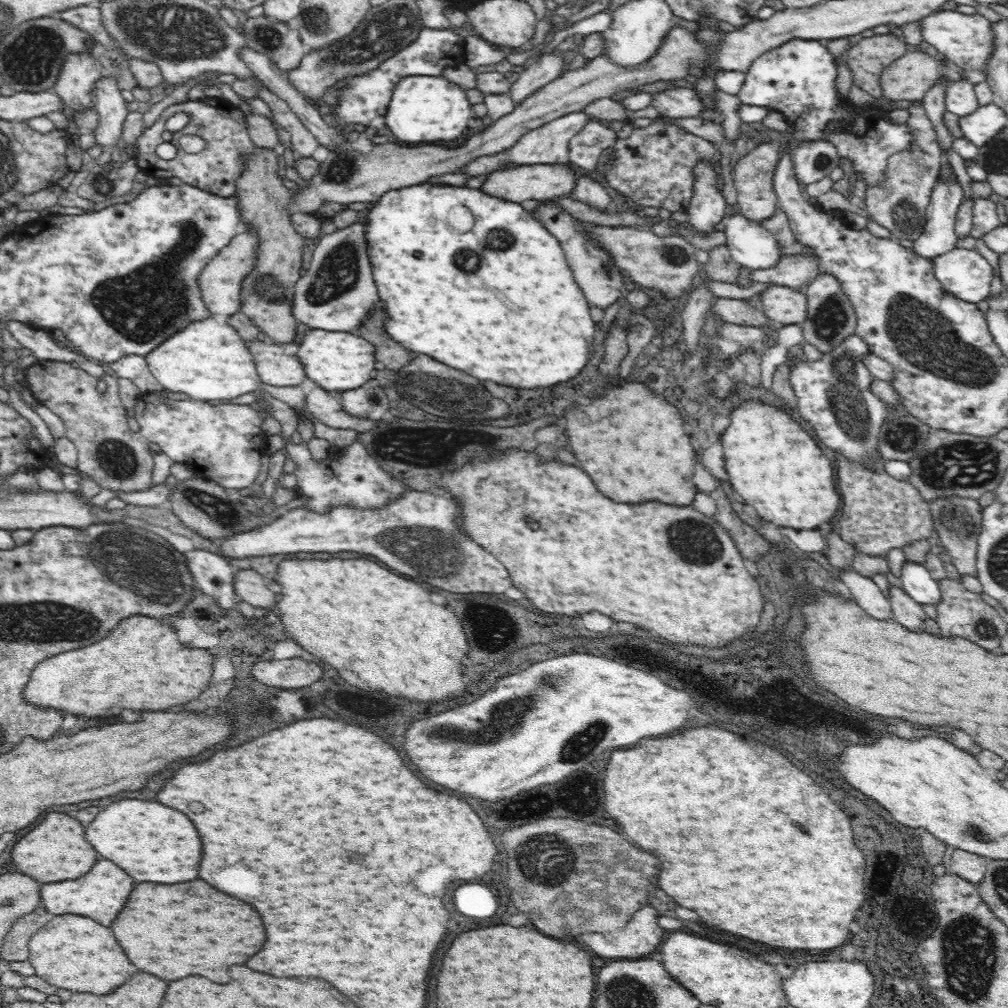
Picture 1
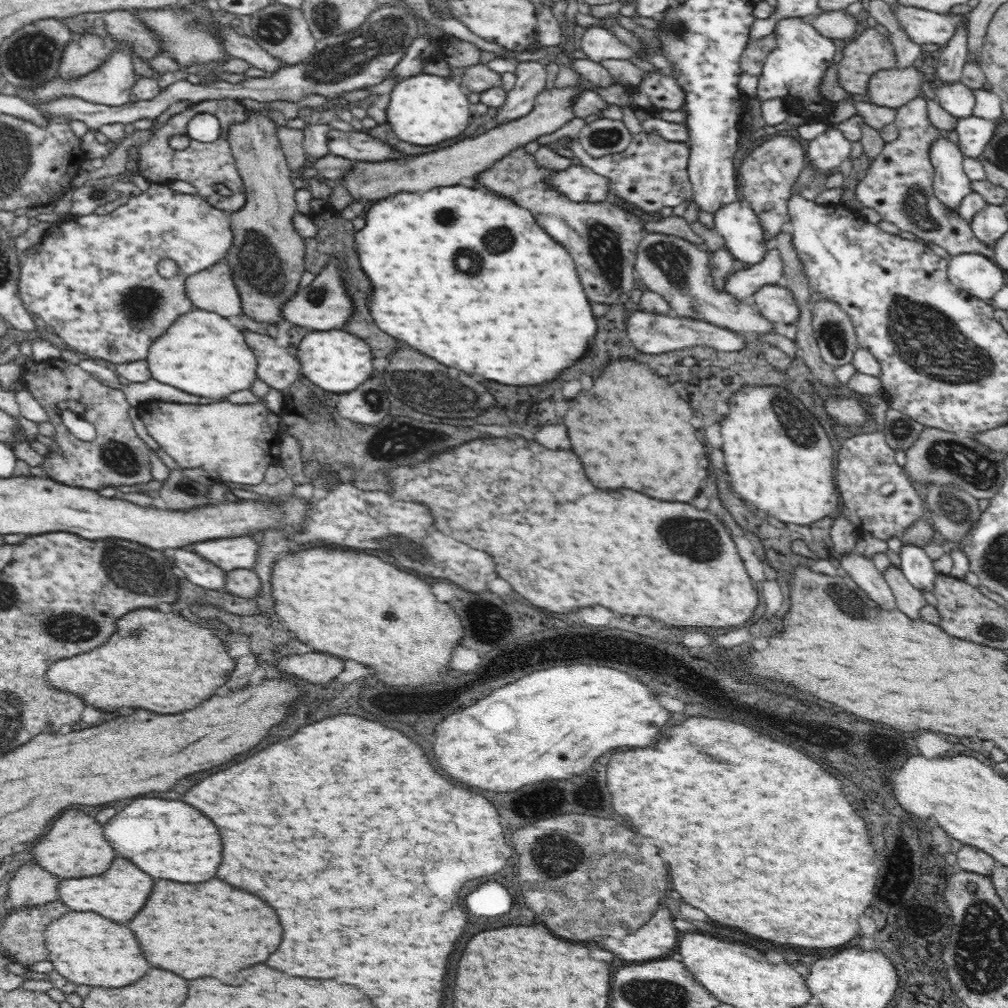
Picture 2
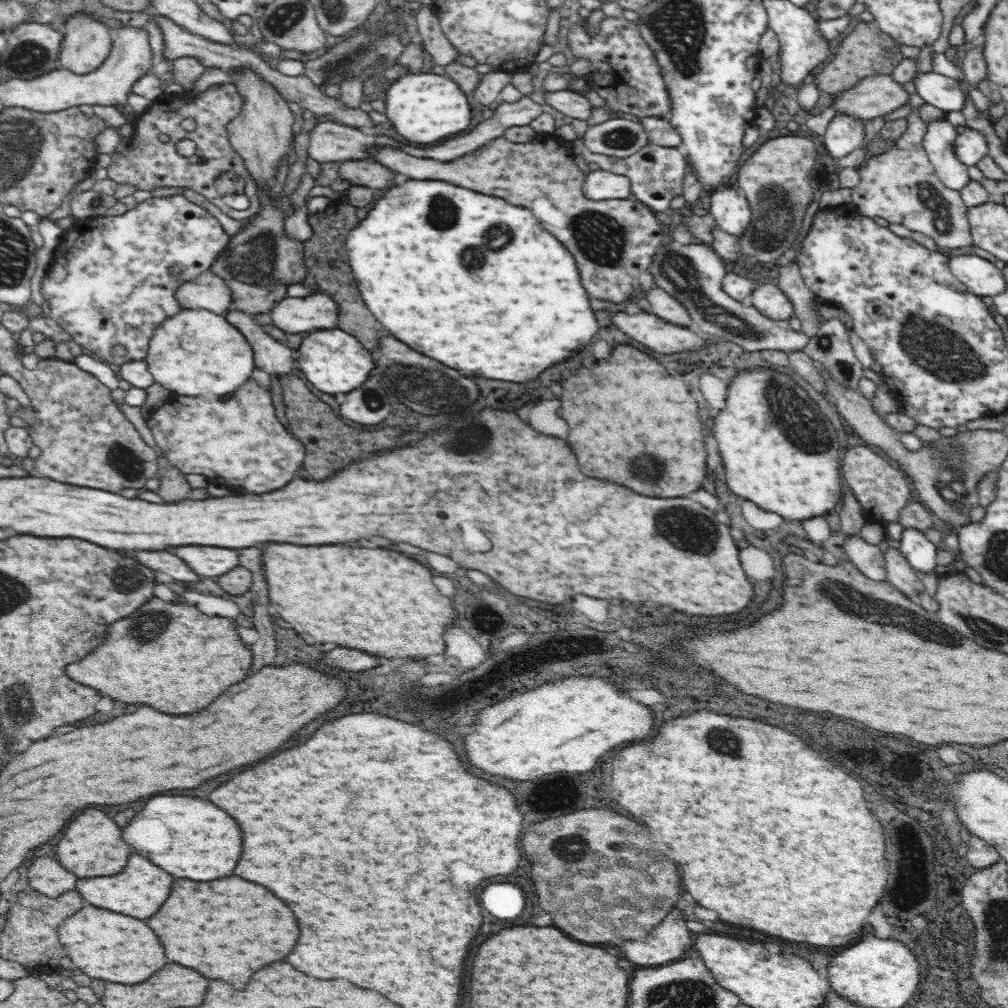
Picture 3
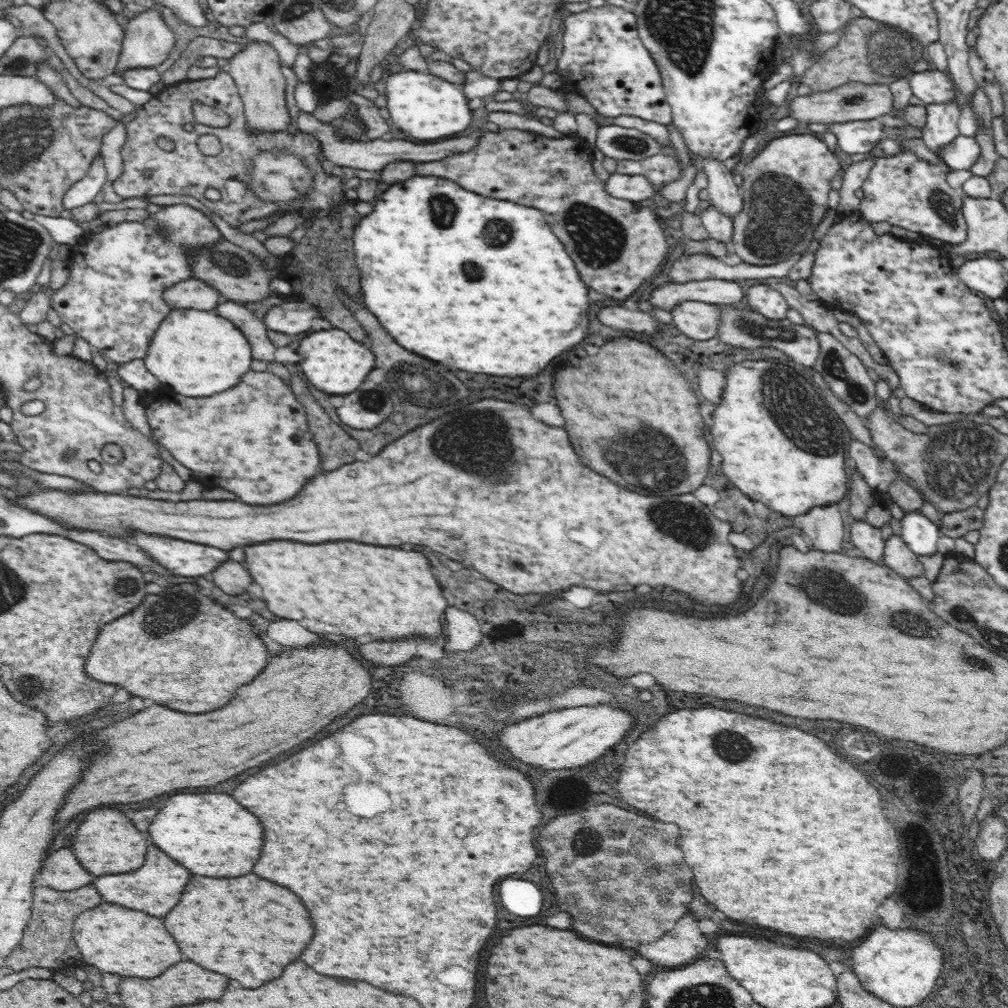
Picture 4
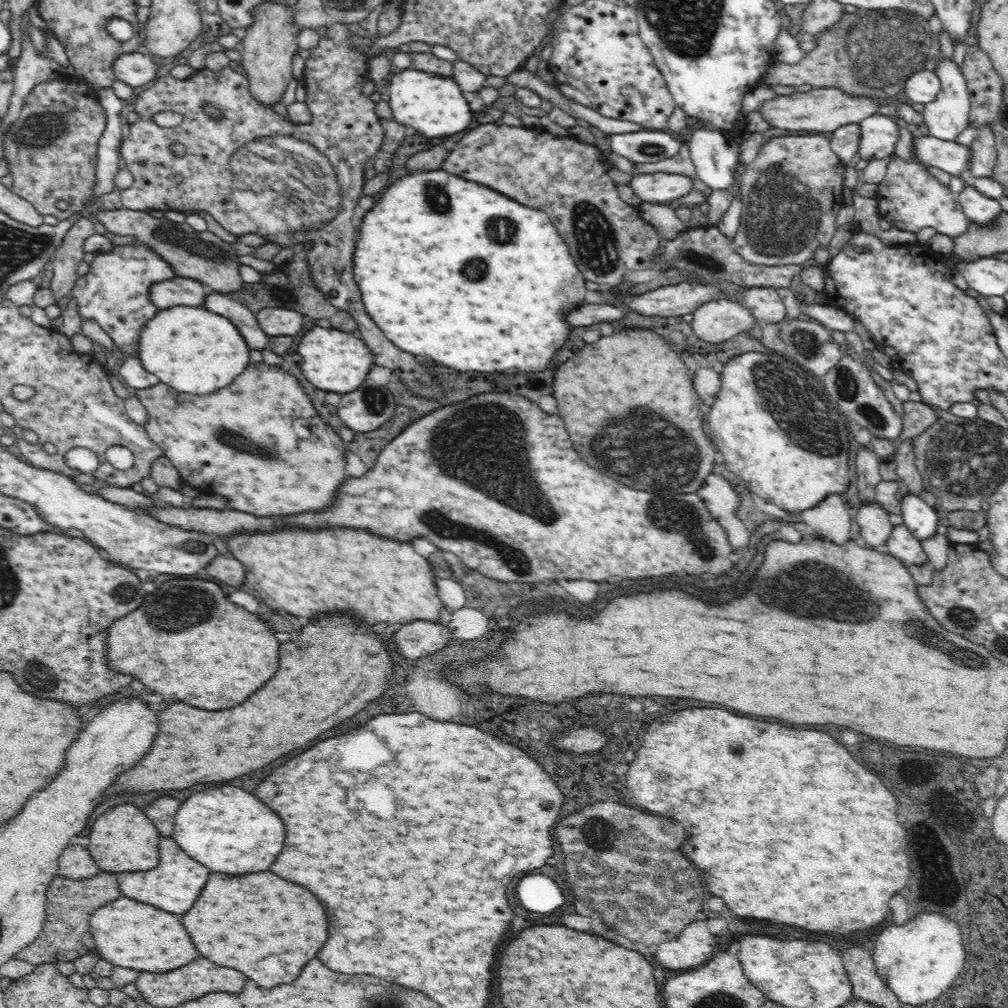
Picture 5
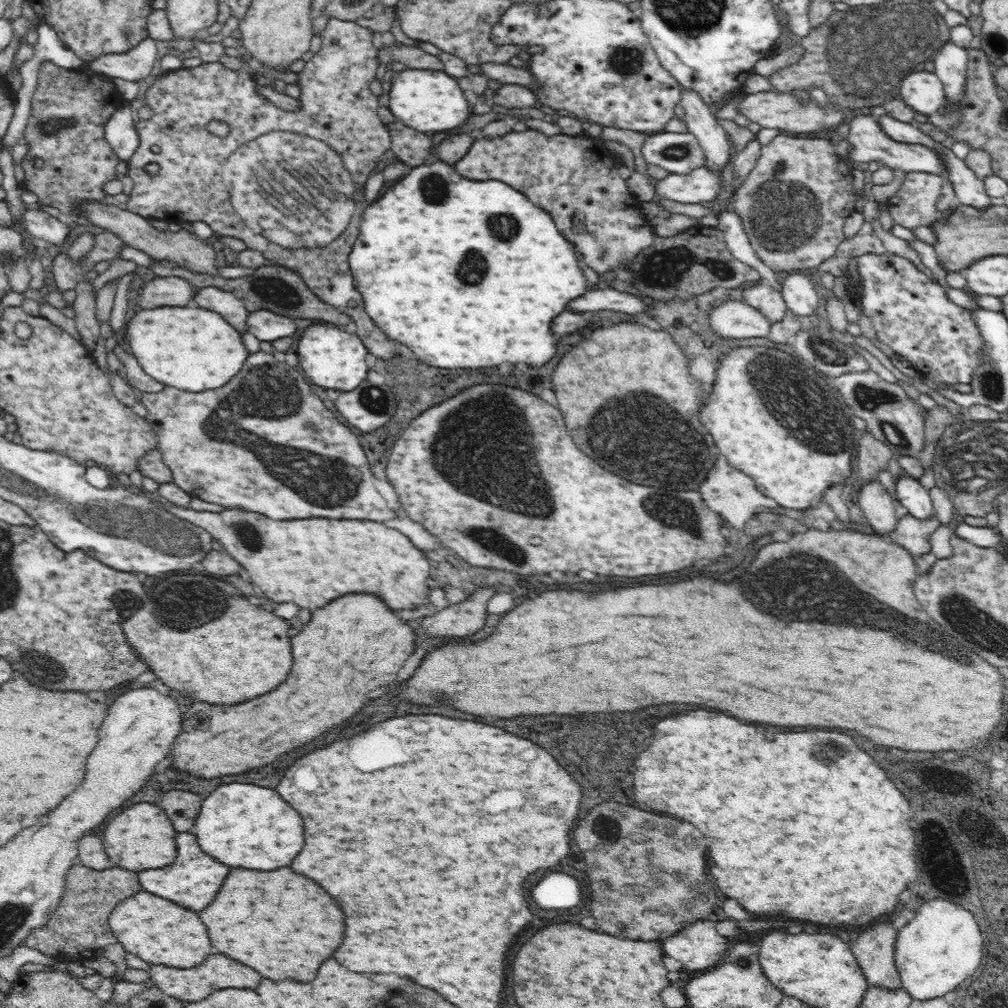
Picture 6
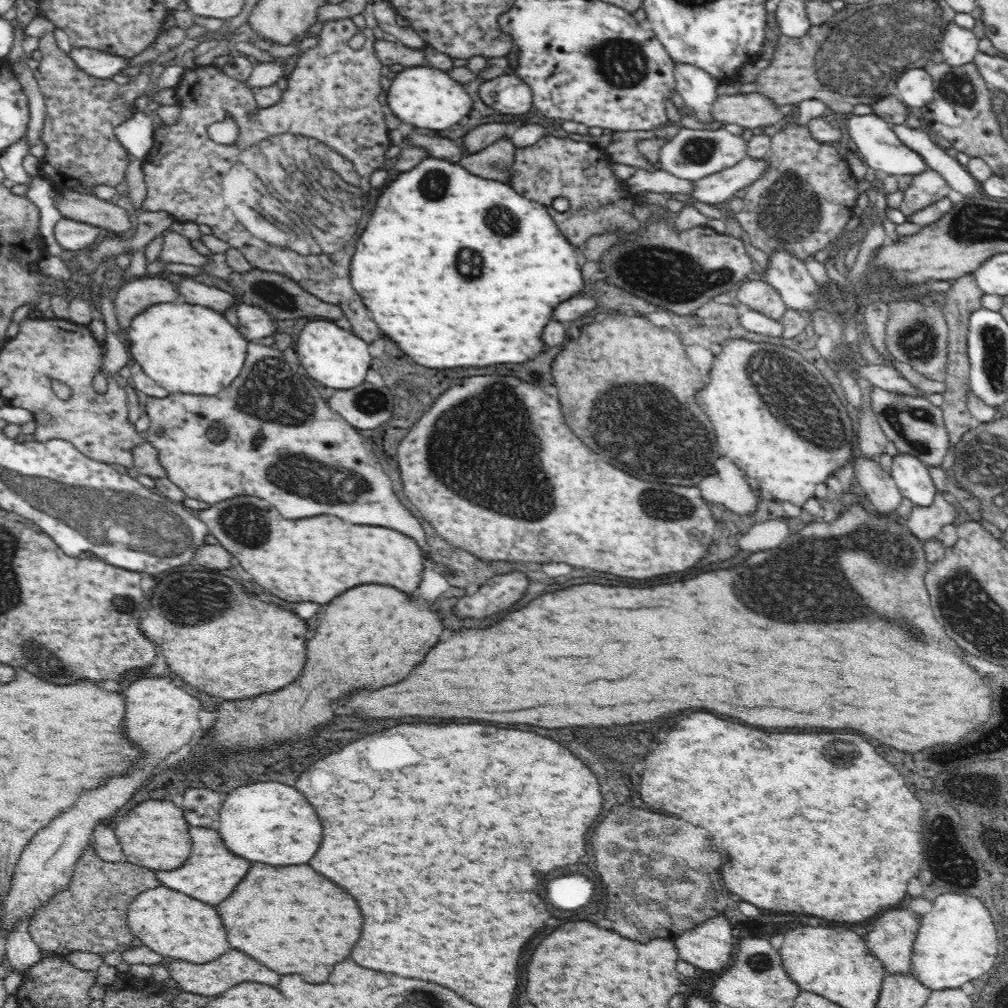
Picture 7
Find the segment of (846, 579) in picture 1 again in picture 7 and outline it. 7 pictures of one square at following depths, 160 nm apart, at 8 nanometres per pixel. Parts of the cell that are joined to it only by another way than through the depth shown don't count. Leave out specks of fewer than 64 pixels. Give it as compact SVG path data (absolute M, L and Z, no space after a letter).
M863 455L855 458L852 464L857 482L866 492L865 497L872 502L874 510L881 515L894 512L903 497L891 474L877 459L868 459Z

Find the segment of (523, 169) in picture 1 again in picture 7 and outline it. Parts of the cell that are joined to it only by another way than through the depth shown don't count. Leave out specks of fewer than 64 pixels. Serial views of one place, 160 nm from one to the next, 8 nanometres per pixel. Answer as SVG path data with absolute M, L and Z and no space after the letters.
M746 157L732 168L692 181L694 192L690 196L709 205L720 204L733 197L738 190L756 182L764 174L766 166L765 159Z

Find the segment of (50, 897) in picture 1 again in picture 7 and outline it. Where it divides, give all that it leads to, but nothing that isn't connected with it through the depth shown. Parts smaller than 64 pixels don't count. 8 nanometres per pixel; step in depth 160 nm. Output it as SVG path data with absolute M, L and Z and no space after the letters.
M192 828L190 830L192 837L192 856L185 859L186 864L181 864L182 868L176 870L156 870L156 880L162 882L160 886L168 886L172 890L178 890L192 898L198 898L206 904L218 904L224 898L228 898L228 894L232 894L232 890L236 888L236 882L240 882L240 878L244 878L244 874L248 874L250 870L250 862L244 862L244 858L236 858L236 854L228 854L228 850L224 850L224 846L220 846L220 838L216 838L216 830L212 828Z

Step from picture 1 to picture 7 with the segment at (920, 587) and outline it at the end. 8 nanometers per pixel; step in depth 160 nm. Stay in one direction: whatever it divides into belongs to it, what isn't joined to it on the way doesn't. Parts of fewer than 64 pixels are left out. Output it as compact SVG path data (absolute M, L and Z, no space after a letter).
M908 453L893 456L892 479L901 496L910 499L914 505L930 506L934 502L937 490L928 470L916 456Z

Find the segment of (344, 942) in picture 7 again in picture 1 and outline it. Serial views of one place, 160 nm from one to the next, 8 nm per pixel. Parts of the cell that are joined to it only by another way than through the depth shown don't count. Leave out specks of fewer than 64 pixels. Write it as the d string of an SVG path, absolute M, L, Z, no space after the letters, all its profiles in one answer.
M204 880L180 884L138 884L126 908L114 920L112 932L134 966L162 980L176 980L200 974L210 978L212 982L224 982L226 978L218 976L224 974L228 966L246 964L248 958L256 954L260 946L264 946L264 924L260 922L260 914L256 914L256 910L252 910L252 906L248 906L246 902L240 902L238 898L228 898L228 894L220 894L220 890L208 886Z

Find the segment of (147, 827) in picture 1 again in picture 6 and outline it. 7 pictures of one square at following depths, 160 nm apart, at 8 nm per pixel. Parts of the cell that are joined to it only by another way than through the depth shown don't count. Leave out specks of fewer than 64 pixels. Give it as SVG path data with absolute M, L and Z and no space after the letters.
M228 784L216 788L204 802L200 816L196 820L196 826L192 828L192 834L196 834L202 850L222 864L228 864L232 868L250 868L250 870L276 870L280 866L288 866L296 854L300 854L300 846L304 846L304 822L300 822L300 814L276 794L276 790L254 786L254 784Z

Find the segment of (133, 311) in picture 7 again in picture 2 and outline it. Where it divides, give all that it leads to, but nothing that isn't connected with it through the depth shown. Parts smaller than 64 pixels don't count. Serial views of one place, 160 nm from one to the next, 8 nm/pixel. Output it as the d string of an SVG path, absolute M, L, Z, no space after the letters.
M223 261L188 277L185 290L196 309L234 320L244 314L239 290L232 280L232 266Z

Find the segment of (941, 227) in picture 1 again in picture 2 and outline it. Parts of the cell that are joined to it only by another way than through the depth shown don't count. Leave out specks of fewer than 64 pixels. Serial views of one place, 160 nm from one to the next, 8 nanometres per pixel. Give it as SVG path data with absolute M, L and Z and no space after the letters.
M940 136L930 148L931 163L935 168L932 190L948 212L956 212L960 201L970 192L971 180L964 172L964 156L959 146Z

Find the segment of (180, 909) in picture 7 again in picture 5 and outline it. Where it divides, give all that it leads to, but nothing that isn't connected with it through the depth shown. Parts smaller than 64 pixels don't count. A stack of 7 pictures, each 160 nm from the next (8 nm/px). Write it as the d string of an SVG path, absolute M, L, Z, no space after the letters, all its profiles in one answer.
M118 898L92 912L90 928L104 961L109 965L124 966L138 972L168 972L176 966L186 966L196 960L196 946L188 942L180 918L174 914L164 914L154 906L144 906L142 902L132 902L132 898Z

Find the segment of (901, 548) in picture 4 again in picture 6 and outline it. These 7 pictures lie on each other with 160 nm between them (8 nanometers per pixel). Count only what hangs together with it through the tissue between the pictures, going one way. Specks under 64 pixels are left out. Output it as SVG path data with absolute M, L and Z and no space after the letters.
M907 513L897 520L891 539L916 558L931 552L930 536L940 525L940 520L935 515L920 520Z

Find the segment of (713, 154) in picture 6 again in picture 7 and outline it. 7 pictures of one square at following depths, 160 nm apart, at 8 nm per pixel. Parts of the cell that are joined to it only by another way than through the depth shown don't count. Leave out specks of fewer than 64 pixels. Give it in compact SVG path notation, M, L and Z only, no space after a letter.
M674 65L676 90L682 96L685 106L692 109L692 115L700 122L714 122L711 118L711 106L718 96L716 79L696 66Z

